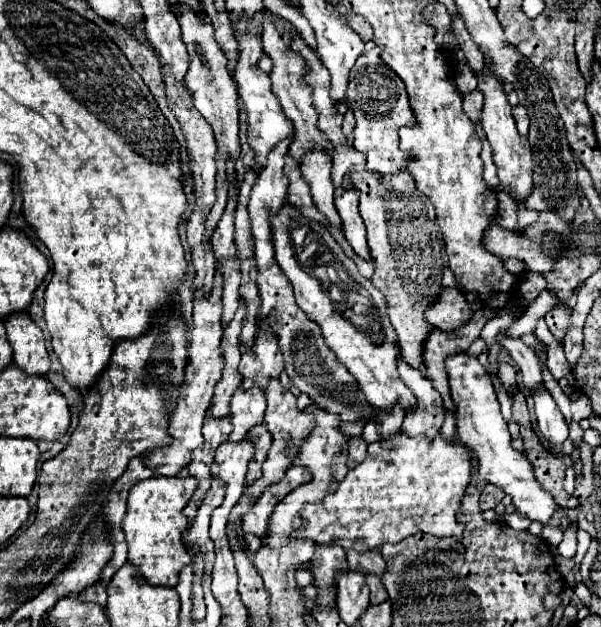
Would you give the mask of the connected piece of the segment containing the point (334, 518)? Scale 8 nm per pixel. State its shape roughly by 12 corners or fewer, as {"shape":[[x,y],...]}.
{"shape":[[375,441],[297,537],[365,553],[461,537],[469,449]]}

